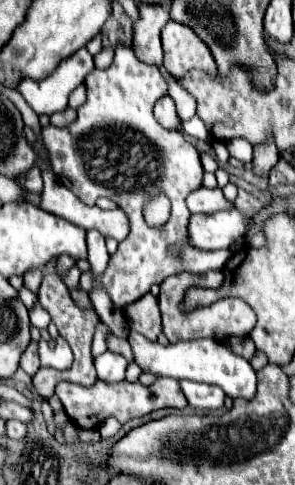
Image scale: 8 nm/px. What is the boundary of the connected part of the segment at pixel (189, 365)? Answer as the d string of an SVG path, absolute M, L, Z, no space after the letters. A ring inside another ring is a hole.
M130 331L128 341L134 351L134 361L146 373L154 373L158 377L172 377L176 381L188 379L188 381L218 385L232 399L236 397L252 399L256 395L256 373L252 365L244 357L232 353L230 347L224 343L210 341L210 339L196 339L196 341L180 341L180 343L164 347L160 343L148 341L146 337L134 331Z

